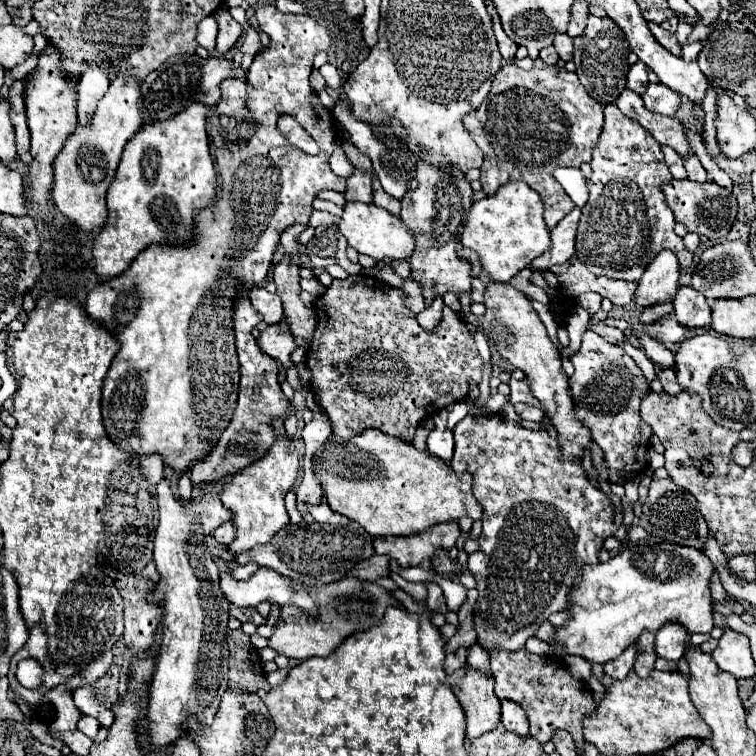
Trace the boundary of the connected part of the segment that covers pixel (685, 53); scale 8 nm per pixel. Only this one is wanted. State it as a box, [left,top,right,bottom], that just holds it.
[677,35,703,61]

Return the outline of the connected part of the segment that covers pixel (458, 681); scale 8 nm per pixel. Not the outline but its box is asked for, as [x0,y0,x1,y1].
[449,665,501,737]

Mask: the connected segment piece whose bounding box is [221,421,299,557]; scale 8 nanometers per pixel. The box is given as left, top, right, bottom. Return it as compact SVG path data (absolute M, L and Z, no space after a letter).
M275 421L273 427L277 431L277 443L271 447L267 457L255 461L253 465L233 475L231 481L225 483L225 489L221 495L223 505L235 513L233 525L237 527L237 535L235 535L235 541L229 545L229 551L235 557L239 553L247 553L255 545L269 543L273 535L289 523L289 515L285 511L285 495L287 491L291 491L297 479L299 457L297 457L293 441L285 435L283 423Z

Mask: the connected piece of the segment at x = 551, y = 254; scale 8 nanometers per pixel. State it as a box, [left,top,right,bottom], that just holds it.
[531,207,581,271]

